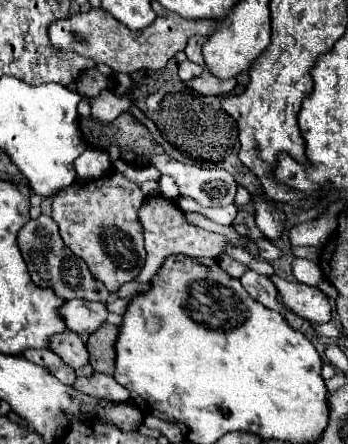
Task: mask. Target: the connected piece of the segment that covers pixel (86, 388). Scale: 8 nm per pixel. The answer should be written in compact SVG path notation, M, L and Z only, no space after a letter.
M94 372L90 378L76 378L72 386L84 394L108 402L118 402L118 398L130 398L130 392L124 386L120 386L112 376L104 376L100 372Z

